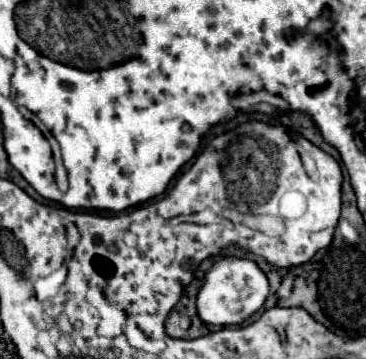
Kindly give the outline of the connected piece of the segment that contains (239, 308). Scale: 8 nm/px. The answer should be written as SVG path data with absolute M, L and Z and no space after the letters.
M224 257L212 265L198 291L198 315L208 325L240 325L250 319L268 297L268 279L260 267L250 259Z

